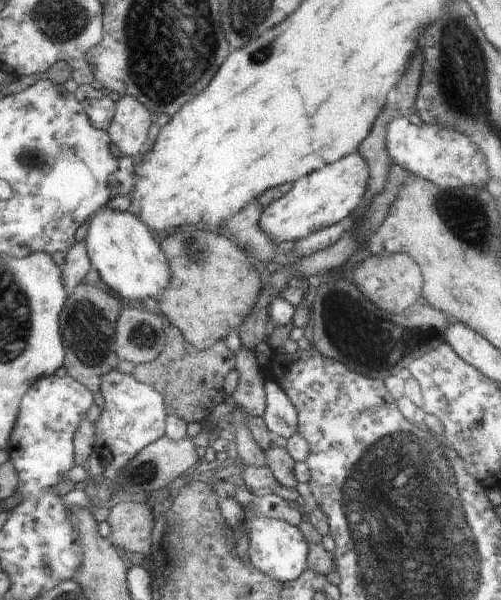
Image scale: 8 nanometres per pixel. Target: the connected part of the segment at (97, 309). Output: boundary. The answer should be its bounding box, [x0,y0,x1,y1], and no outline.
[59,282,121,424]

